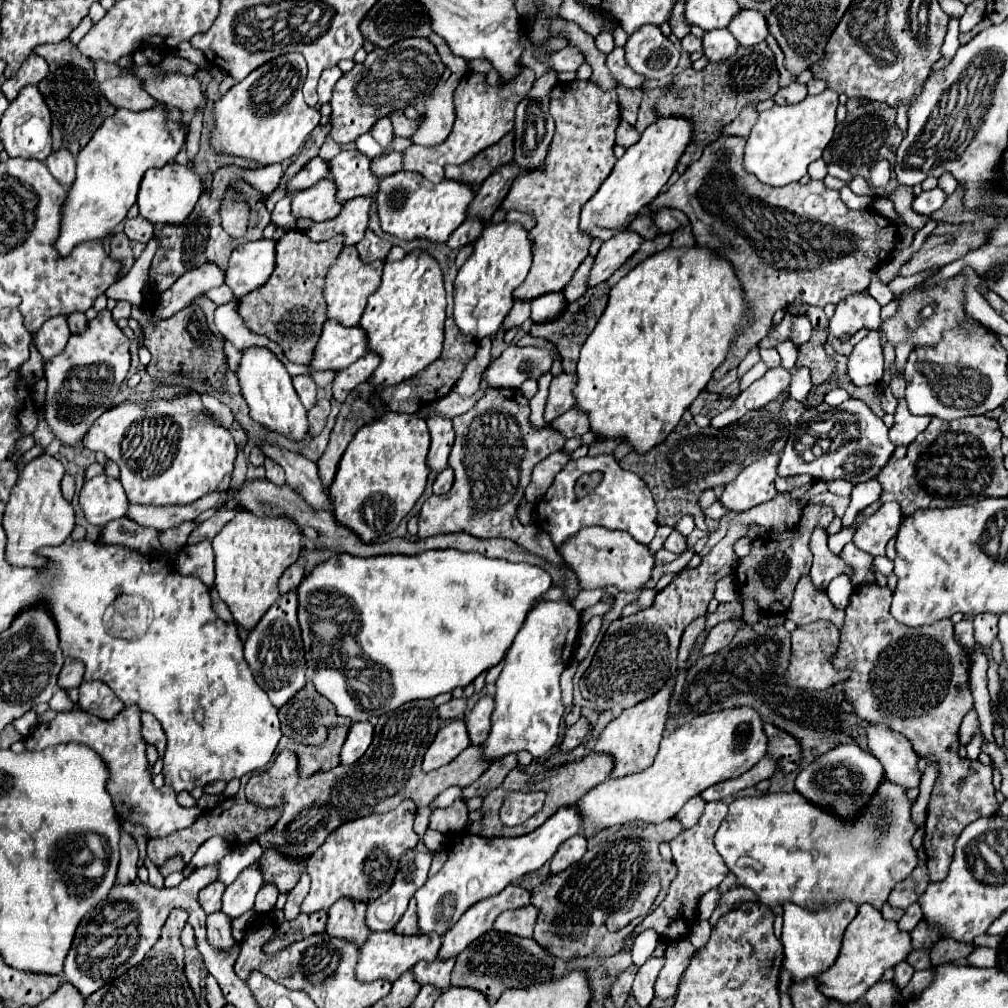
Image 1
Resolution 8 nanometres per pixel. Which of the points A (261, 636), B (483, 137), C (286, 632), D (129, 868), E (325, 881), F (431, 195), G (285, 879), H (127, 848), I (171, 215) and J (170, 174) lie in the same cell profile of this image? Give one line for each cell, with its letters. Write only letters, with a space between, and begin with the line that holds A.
A C
B
D H
E
F
G
I J

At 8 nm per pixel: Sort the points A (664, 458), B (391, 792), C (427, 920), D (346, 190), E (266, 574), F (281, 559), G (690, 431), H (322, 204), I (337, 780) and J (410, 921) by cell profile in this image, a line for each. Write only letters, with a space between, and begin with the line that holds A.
A G
B I
C
D
E F
H
J

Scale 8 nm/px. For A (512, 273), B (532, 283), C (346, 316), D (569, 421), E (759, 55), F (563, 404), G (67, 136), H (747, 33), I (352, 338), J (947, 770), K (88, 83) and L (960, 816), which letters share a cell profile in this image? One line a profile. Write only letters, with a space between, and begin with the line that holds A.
A
B
C
D
E
F
G K
H
I
J L

